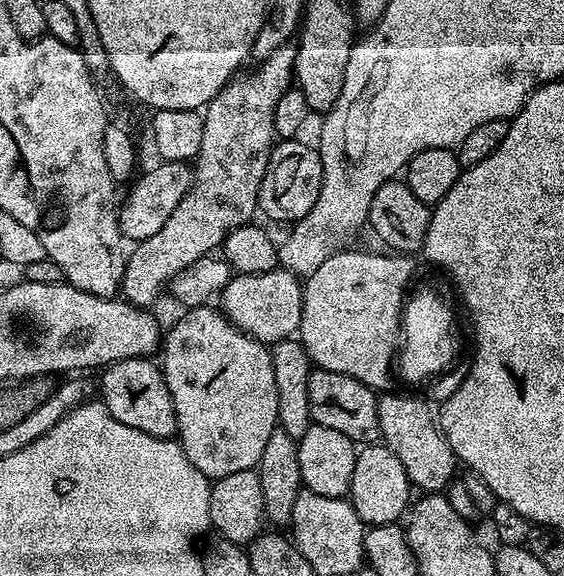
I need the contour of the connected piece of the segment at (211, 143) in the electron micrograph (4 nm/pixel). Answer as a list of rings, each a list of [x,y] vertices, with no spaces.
[[[288,43],[277,47],[273,55],[258,62],[252,73],[240,72],[228,81],[227,86],[205,107],[203,113],[203,134],[201,149],[193,162],[194,177],[187,194],[165,225],[155,235],[134,246],[127,257],[127,266],[123,276],[122,296],[130,305],[151,307],[159,297],[159,292],[168,288],[169,282],[178,273],[185,271],[189,263],[197,263],[197,259],[214,254],[222,246],[229,231],[248,224],[251,216],[256,216],[259,207],[259,188],[265,175],[265,167],[271,158],[273,142],[276,140],[273,127],[273,107],[277,107],[277,99],[287,89],[292,88],[295,75],[295,55],[297,49]]]

